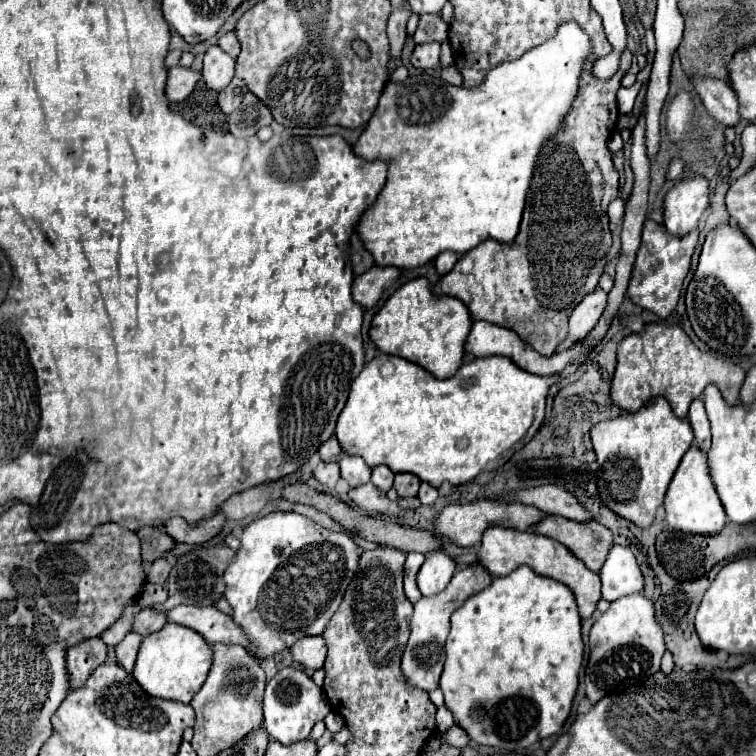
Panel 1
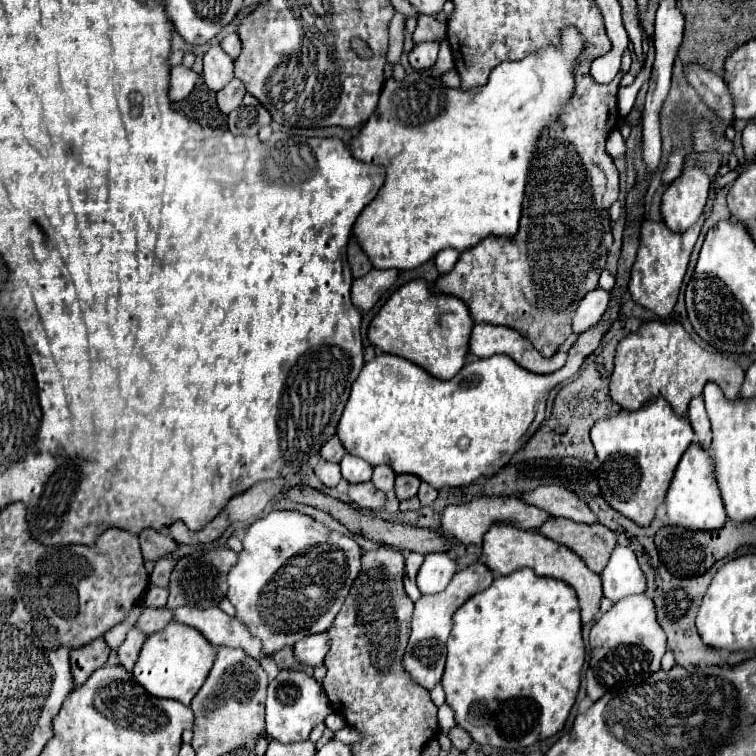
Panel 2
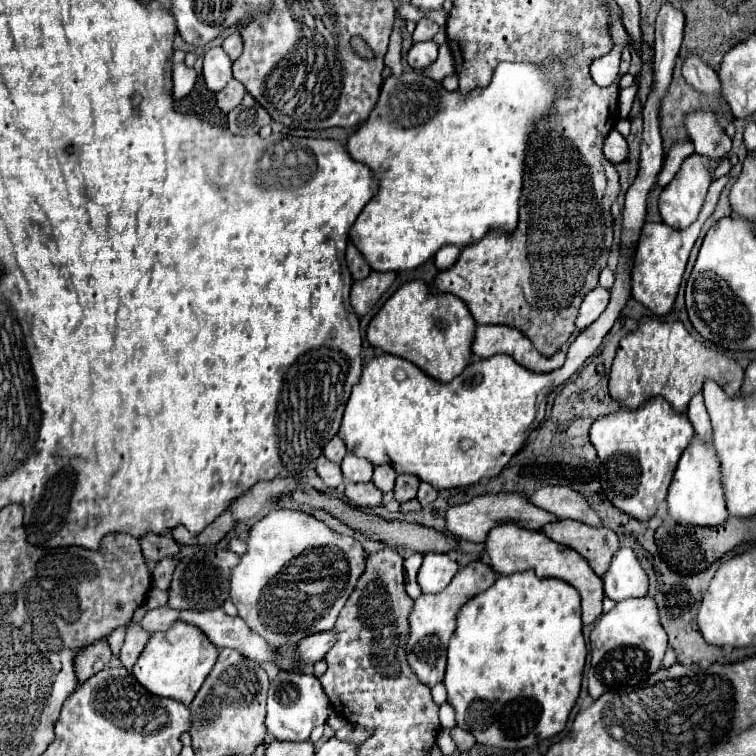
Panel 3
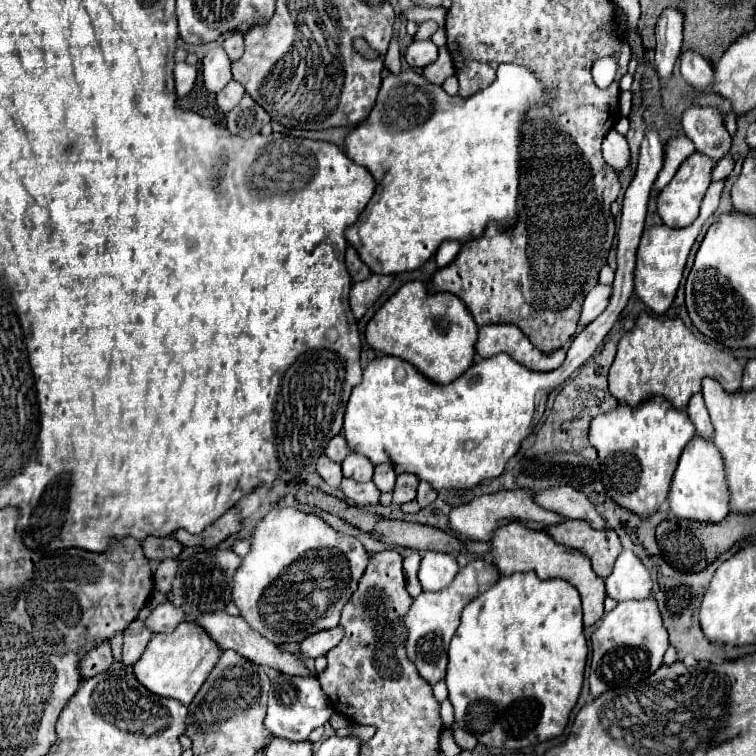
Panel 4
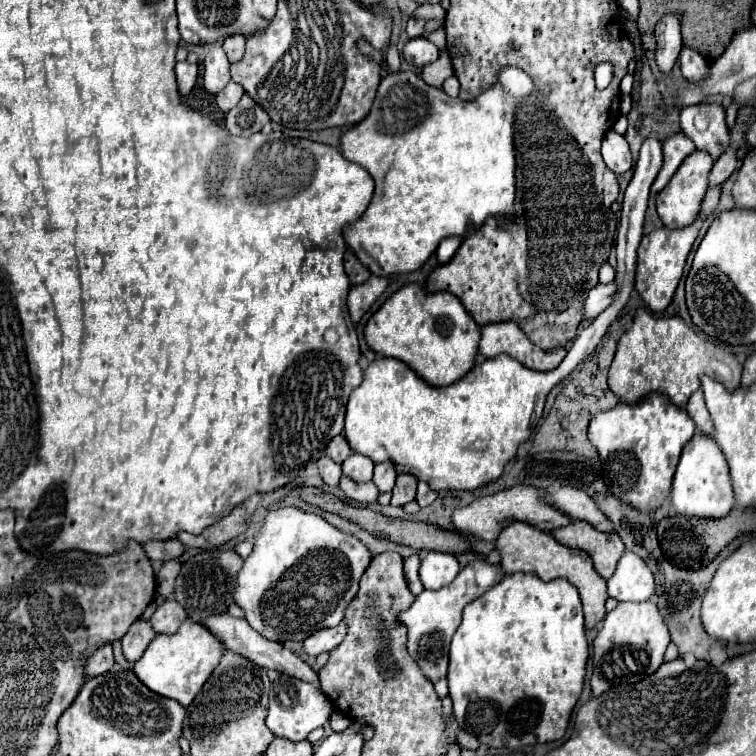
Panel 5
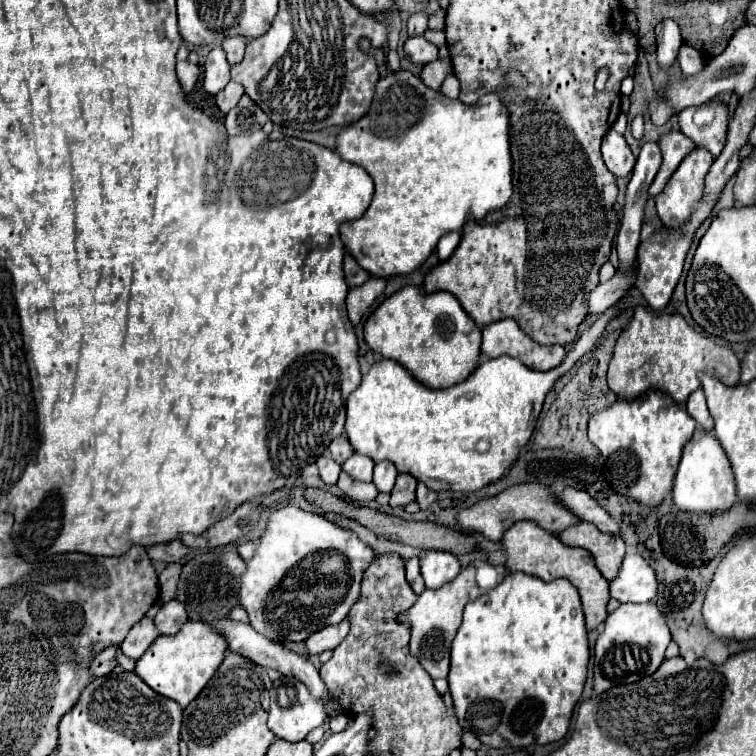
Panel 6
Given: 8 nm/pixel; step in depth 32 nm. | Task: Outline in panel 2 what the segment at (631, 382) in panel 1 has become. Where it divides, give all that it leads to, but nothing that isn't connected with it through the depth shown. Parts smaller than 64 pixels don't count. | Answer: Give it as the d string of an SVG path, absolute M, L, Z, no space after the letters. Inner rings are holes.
M642 322L640 330L620 340L614 372L610 378L610 396L626 410L638 410L650 396L662 396L678 416L684 416L688 402L702 394L706 382L716 382L728 400L736 400L744 382L744 370L720 352L700 348L678 322Z

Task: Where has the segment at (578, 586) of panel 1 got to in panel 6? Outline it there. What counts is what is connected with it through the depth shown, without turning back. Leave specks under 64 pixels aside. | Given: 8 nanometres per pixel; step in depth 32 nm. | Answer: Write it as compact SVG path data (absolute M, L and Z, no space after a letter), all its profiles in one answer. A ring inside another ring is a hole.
M516 522L510 530L506 530L504 538L502 538L504 550L508 554L508 562L506 568L510 572L524 572L524 574L532 574L538 576L546 582L554 580L554 578L566 578L570 580L582 598L582 606L584 606L584 616L586 616L586 628L594 630L598 628L608 612L606 612L606 604L610 600L610 588L608 588L608 580L600 574L600 570L596 568L596 562L592 558L592 554L584 548L572 548L560 542L560 538L552 532L544 532L538 524L532 522Z

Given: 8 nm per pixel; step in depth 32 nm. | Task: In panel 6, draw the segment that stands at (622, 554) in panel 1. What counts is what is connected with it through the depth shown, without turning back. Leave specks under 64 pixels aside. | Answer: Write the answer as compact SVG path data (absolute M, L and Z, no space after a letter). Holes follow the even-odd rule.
M626 554L620 574L610 582L610 596L620 602L650 602L658 594L654 568L640 554Z

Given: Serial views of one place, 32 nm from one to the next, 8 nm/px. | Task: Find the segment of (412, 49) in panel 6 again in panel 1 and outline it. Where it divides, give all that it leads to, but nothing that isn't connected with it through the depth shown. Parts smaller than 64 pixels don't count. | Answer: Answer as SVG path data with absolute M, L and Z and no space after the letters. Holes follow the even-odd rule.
M428 42L428 44L418 44L410 56L410 62L414 68L420 70L434 70L438 68L440 60L440 42Z

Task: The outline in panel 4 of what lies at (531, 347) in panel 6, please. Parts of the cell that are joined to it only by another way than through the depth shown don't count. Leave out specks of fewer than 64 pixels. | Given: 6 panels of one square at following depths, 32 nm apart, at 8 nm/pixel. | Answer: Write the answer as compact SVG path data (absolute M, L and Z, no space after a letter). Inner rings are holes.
M488 324L480 328L478 344L476 344L476 354L482 358L496 356L500 352L510 354L514 360L524 364L530 370L536 372L548 372L556 370L564 358L566 352L560 348L552 354L540 352L524 334L518 326L514 324Z

